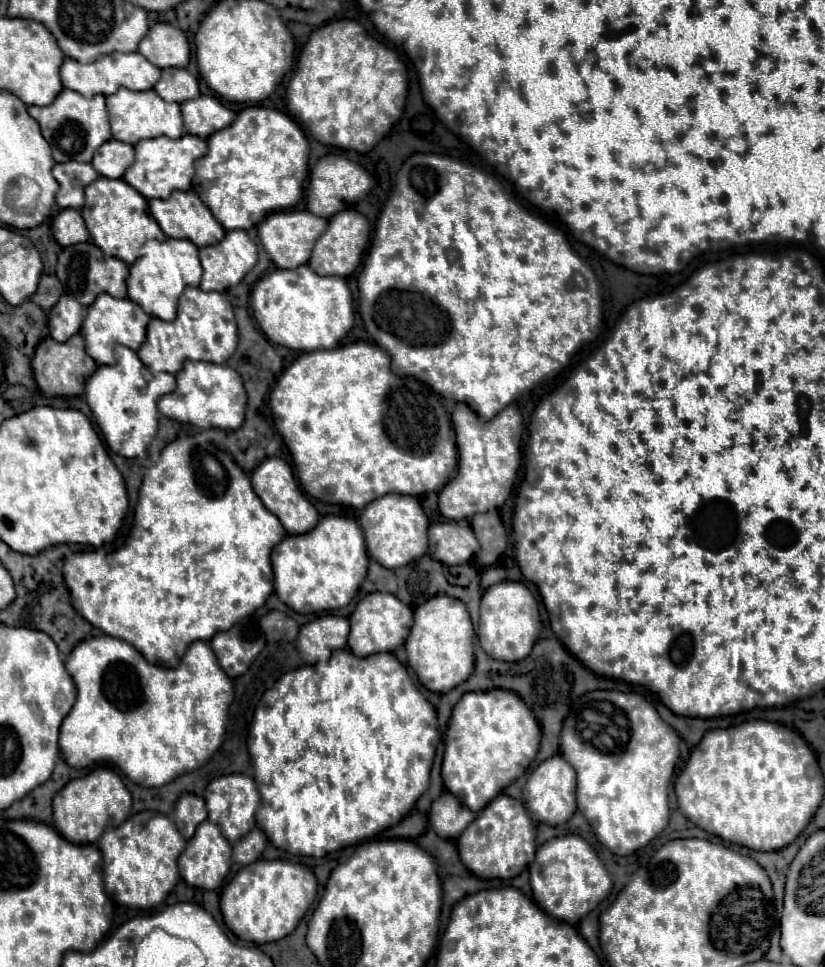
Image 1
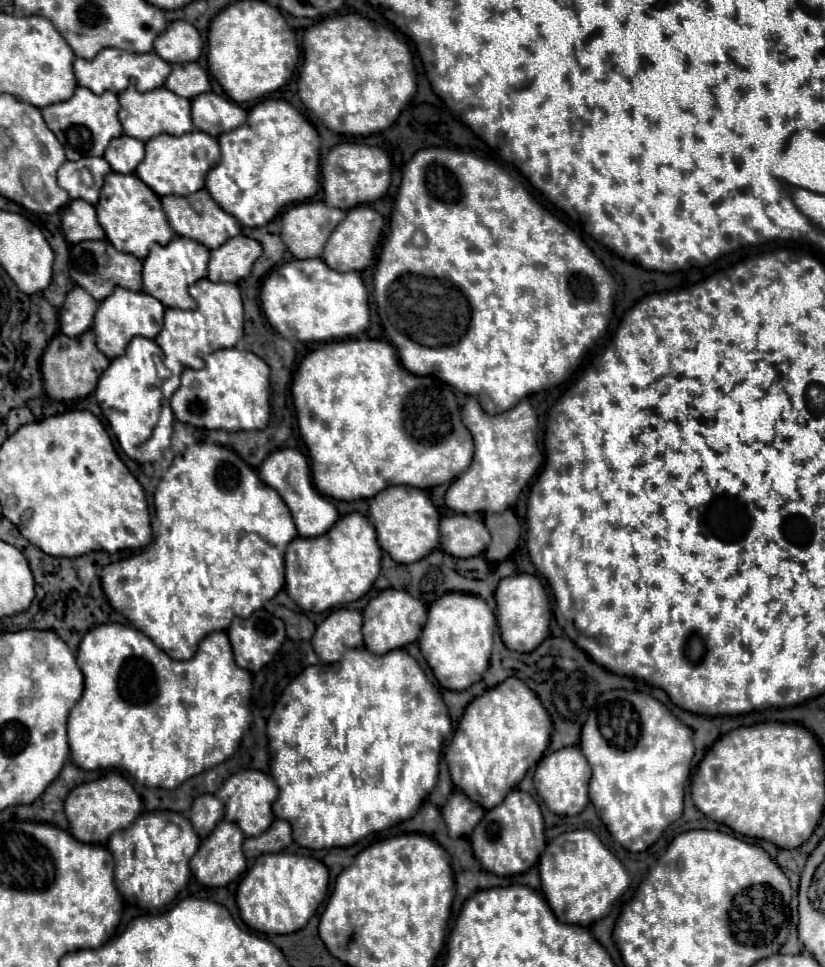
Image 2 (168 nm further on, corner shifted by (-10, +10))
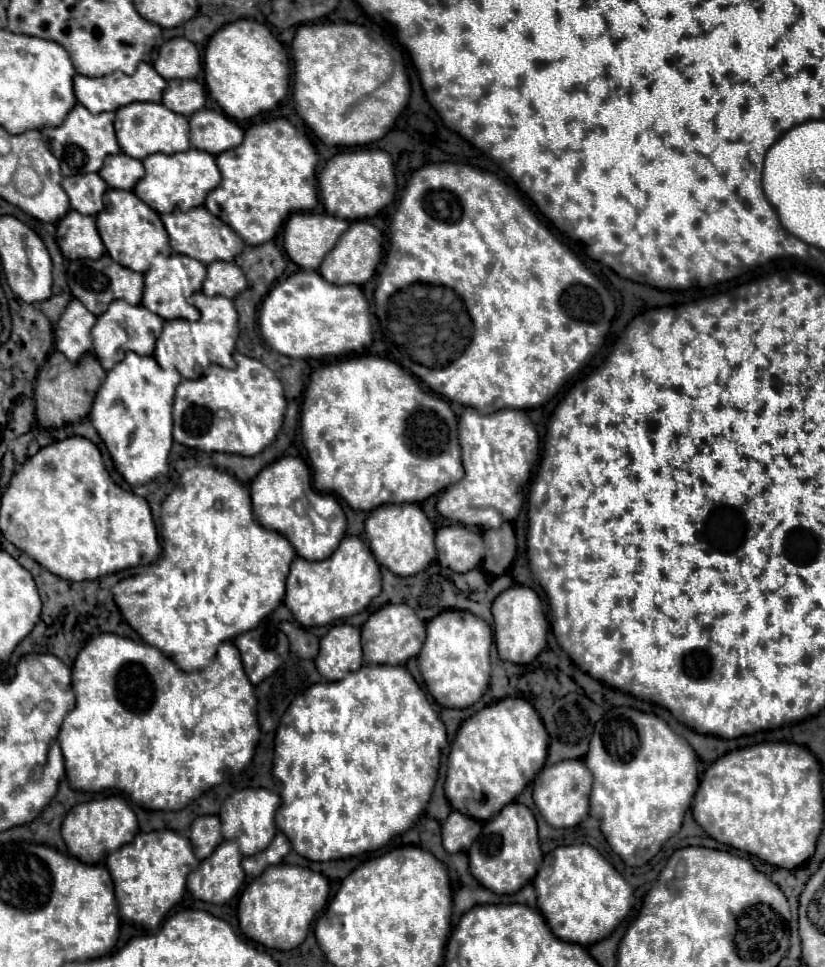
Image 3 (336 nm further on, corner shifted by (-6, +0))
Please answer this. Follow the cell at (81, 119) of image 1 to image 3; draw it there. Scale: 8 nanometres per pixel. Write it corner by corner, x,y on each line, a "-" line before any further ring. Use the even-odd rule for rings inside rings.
77,103
59,127
41,129
41,135
43,135
45,143
49,145
49,151
61,161
61,171
65,177
81,175
81,173
97,173
107,155
121,151
117,137
115,137
113,121
115,121
115,113
105,111
105,113
93,115
87,107

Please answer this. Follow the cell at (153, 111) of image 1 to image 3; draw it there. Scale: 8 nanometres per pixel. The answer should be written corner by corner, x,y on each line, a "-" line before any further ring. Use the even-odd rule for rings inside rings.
129,103
125,107
119,107
115,131
123,153
135,159
145,159
151,153
179,153
191,147
187,117
169,111
163,103

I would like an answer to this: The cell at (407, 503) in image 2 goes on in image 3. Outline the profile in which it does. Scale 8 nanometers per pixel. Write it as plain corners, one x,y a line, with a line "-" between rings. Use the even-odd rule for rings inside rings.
415,503
381,505
373,509
365,521
365,533
377,563
399,577
419,573
435,559
435,529
423,509

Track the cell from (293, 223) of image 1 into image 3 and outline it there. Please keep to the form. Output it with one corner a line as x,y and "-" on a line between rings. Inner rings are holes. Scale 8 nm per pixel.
293,213
287,223
285,223
285,231
283,231
283,247
289,255
289,259
293,263
297,263
301,269
305,271
315,271
323,257
333,249
333,245
337,243
339,235
349,227
347,221
343,219
333,219
331,215
315,215
315,213

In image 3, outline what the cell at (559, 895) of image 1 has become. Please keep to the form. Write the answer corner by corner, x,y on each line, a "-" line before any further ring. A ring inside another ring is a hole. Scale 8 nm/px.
591,845
557,847
545,857
533,879
533,887
537,893
537,907
553,935
581,947
605,939
629,915
633,903
633,889

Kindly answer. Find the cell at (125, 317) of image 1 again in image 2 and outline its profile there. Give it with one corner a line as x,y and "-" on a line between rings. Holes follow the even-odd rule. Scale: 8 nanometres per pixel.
117,287
105,301
99,303
99,309
95,313
93,333
97,337
97,347
101,349
101,353
105,353
105,357
117,359
125,353
125,347
133,337
141,335
147,339
155,339
157,333
161,331
163,315
165,315
165,307
155,297
149,297
143,291
135,293
135,291

